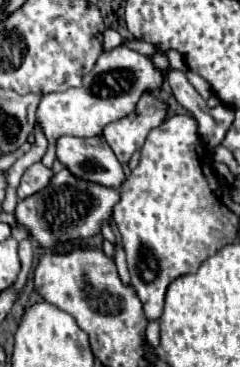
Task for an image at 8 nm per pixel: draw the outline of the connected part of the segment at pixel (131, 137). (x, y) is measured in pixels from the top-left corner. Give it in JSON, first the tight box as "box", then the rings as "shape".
{"box":[103,90,167,162],"shape":[[[147,90],[147,92],[141,94],[141,98],[139,98],[139,102],[137,102],[137,108],[135,108],[127,118],[121,118],[119,122],[111,122],[111,124],[107,124],[107,126],[103,128],[103,138],[105,138],[105,142],[111,146],[111,150],[113,150],[115,156],[119,158],[119,162],[127,162],[135,150],[141,150],[141,146],[145,144],[147,134],[149,134],[155,126],[161,126],[161,124],[165,122],[165,118],[167,118],[167,104],[161,102],[155,92]]]}

